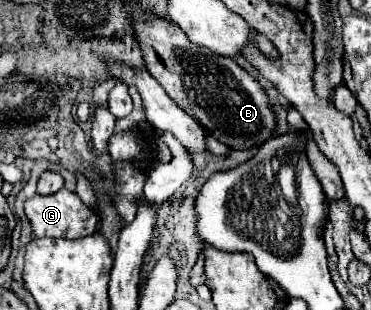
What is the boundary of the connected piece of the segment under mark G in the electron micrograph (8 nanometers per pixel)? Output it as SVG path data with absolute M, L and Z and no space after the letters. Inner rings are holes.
M61 189L53 195L35 195L25 201L25 215L31 223L35 237L63 237L77 239L77 235L91 235L97 231L99 215L87 207L77 193Z

